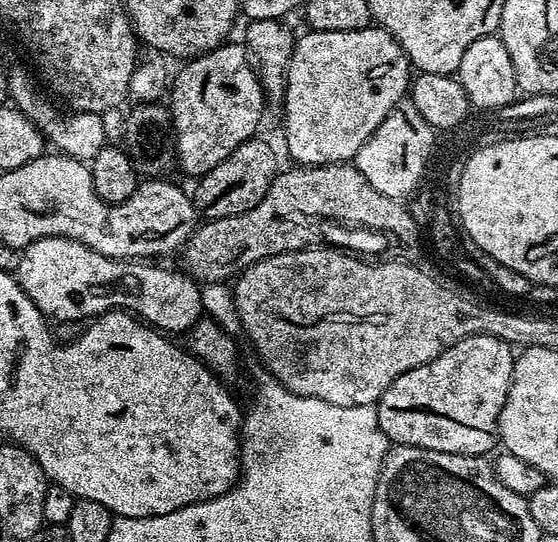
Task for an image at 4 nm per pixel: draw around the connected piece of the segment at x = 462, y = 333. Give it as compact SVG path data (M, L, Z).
M304 247L293 250L290 253L273 255L269 258L261 258L260 261L246 266L238 274L233 285L233 296L235 298L235 311L238 324L243 325L249 340L255 344L255 349L259 352L259 357L263 360L262 368L266 372L272 373L274 377L291 393L305 395L313 399L325 399L325 403L333 403L337 407L357 407L358 405L375 405L381 399L381 395L405 371L413 371L441 355L449 347L456 345L461 339L472 337L478 333L488 333L494 337L499 337L502 341L510 341L515 347L530 347L536 345L535 338L530 332L521 327L521 321L515 313L502 313L499 309L486 309L483 305L478 305L471 297L466 297L463 293L454 293L451 289L446 289L439 281L434 281L423 269L418 269L415 265L406 265L403 261L391 261L385 259L376 265L359 262L355 255L340 248L322 247L323 249L311 249Z

